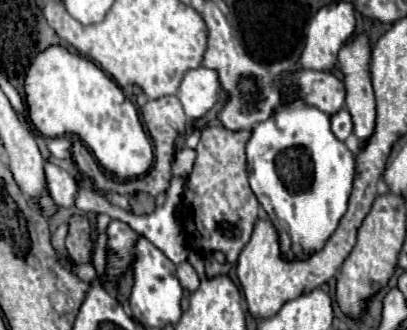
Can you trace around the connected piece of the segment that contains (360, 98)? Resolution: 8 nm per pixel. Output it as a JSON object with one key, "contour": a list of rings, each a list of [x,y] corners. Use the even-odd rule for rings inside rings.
{"contour":[[[358,36],[352,42],[348,42],[346,46],[342,46],[342,50],[338,52],[338,60],[340,60],[338,68],[342,70],[344,84],[346,84],[346,108],[354,122],[354,136],[358,140],[358,148],[362,150],[370,142],[374,128],[376,128],[376,100],[374,100],[374,90],[372,90],[372,82],[370,82],[370,74],[368,74],[368,60],[370,60],[368,38]]]}

